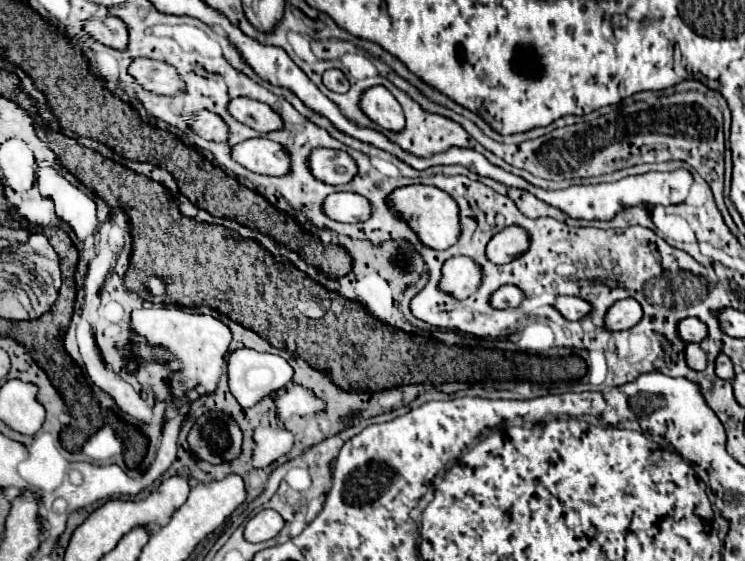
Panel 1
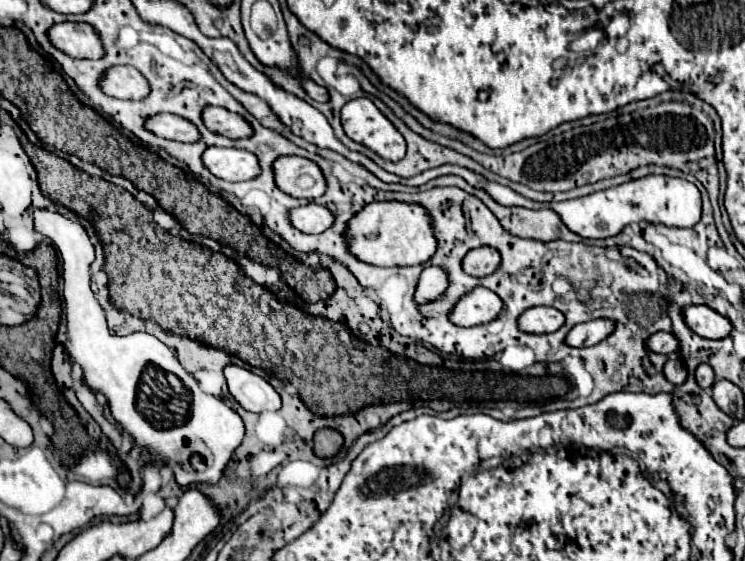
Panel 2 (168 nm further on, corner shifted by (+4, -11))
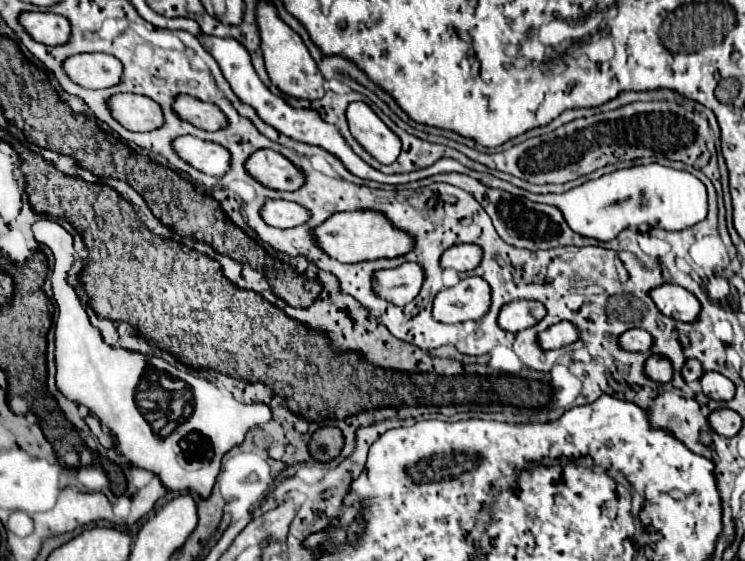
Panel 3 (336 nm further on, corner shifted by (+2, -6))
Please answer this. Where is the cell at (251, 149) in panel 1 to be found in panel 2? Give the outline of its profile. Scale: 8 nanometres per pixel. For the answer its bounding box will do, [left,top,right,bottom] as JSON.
[202,147,260,181]

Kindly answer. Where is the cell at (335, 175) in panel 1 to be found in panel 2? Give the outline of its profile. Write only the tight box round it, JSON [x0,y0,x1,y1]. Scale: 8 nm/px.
[272,155,324,199]

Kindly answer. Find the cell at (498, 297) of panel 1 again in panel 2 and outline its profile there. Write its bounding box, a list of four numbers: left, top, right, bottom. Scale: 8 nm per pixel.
[448,287,502,327]

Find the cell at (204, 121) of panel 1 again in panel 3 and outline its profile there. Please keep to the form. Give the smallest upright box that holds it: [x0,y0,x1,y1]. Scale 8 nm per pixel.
[110,94,162,132]

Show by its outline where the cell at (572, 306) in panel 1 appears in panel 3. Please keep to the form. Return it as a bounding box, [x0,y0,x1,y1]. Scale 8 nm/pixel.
[498,300,546,332]

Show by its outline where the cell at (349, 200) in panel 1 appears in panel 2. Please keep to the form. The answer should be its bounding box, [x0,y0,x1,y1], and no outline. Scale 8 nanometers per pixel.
[290,203,332,233]

